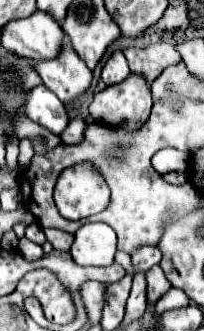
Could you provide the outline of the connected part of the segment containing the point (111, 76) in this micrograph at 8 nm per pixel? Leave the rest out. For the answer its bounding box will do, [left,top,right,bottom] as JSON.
[102,51,130,85]

